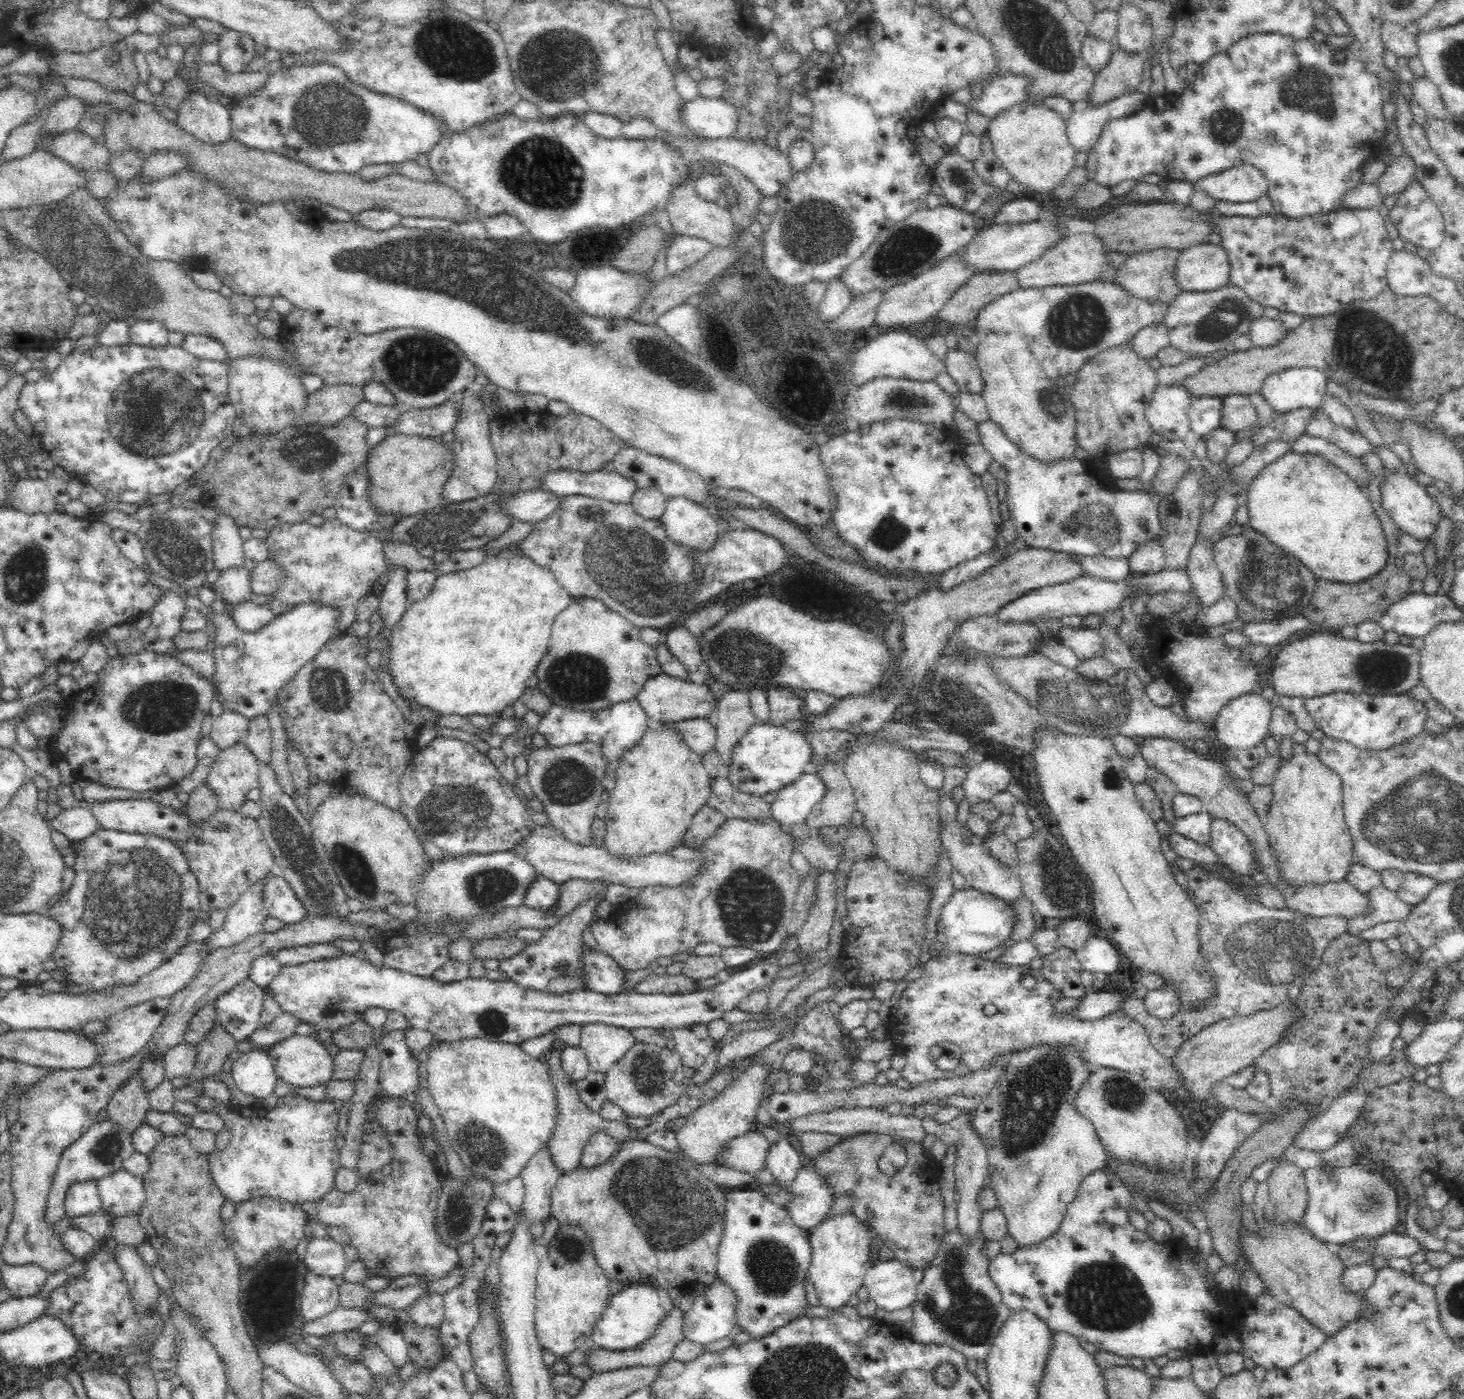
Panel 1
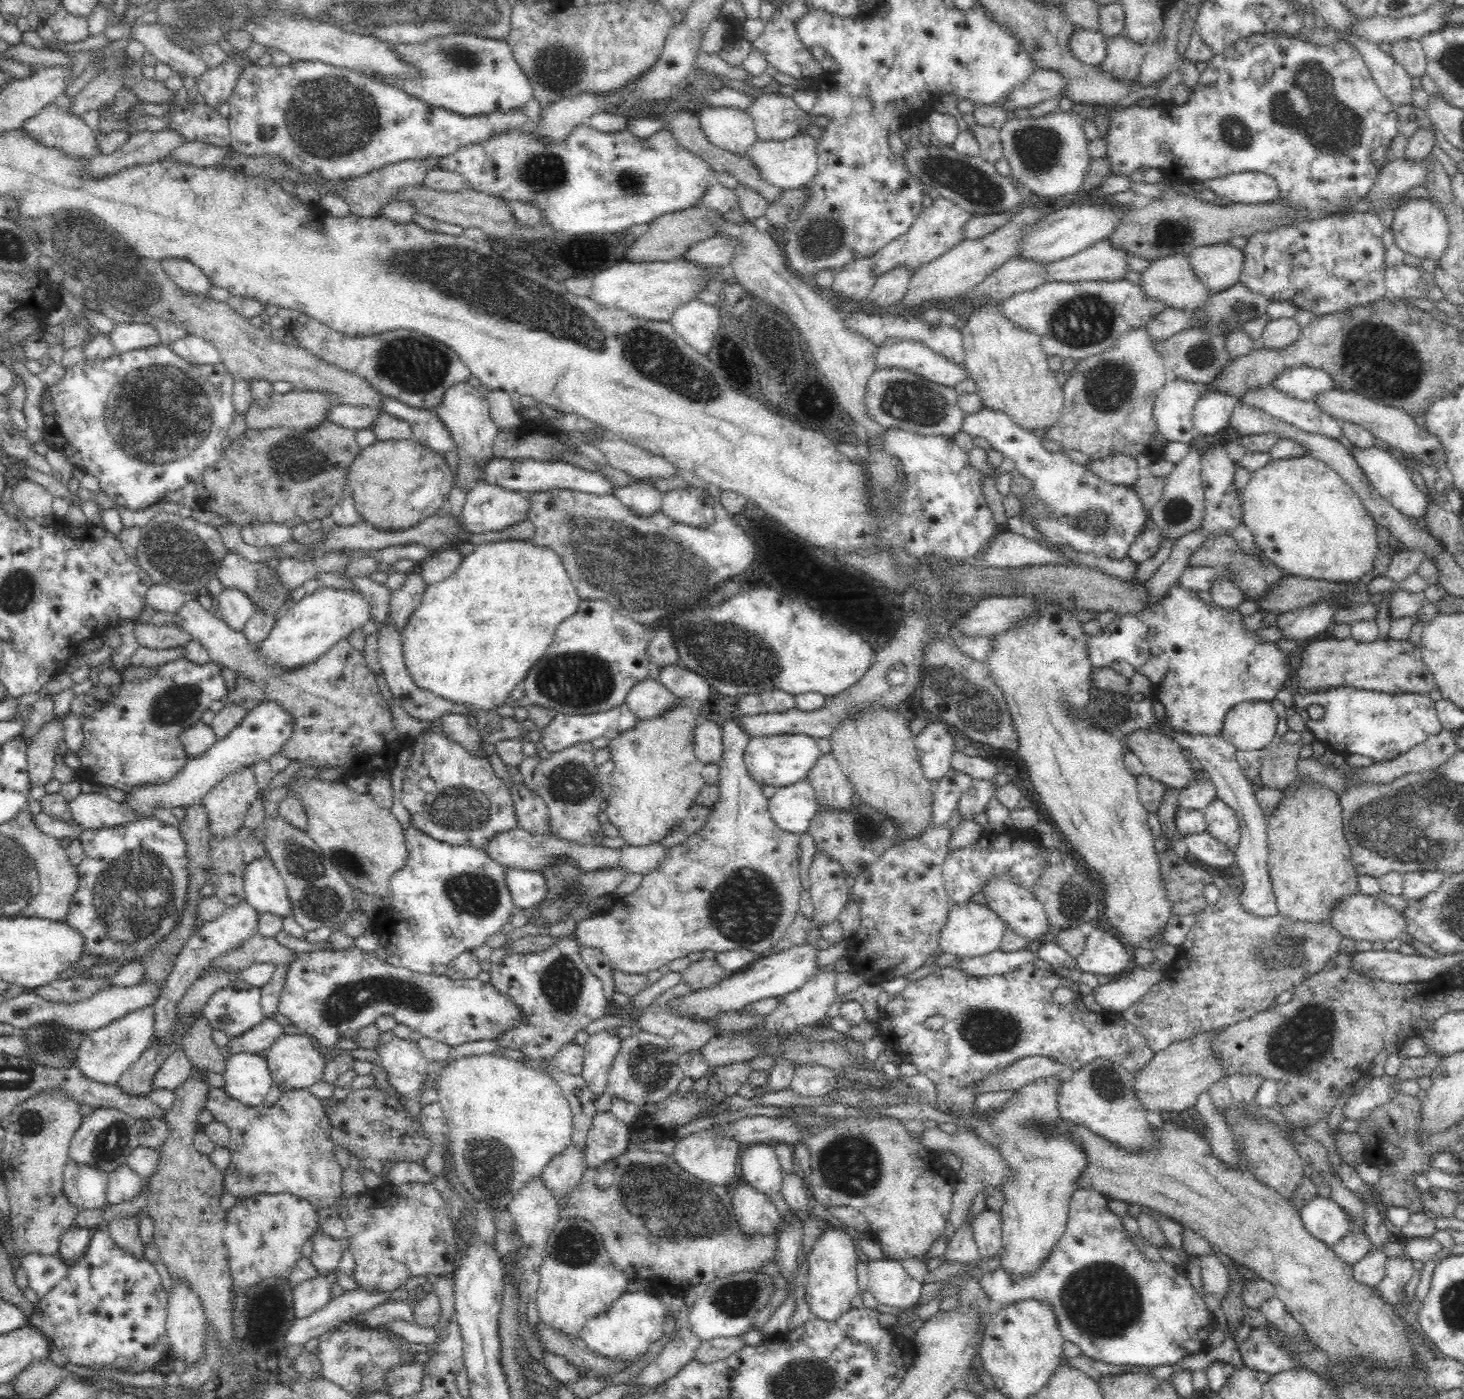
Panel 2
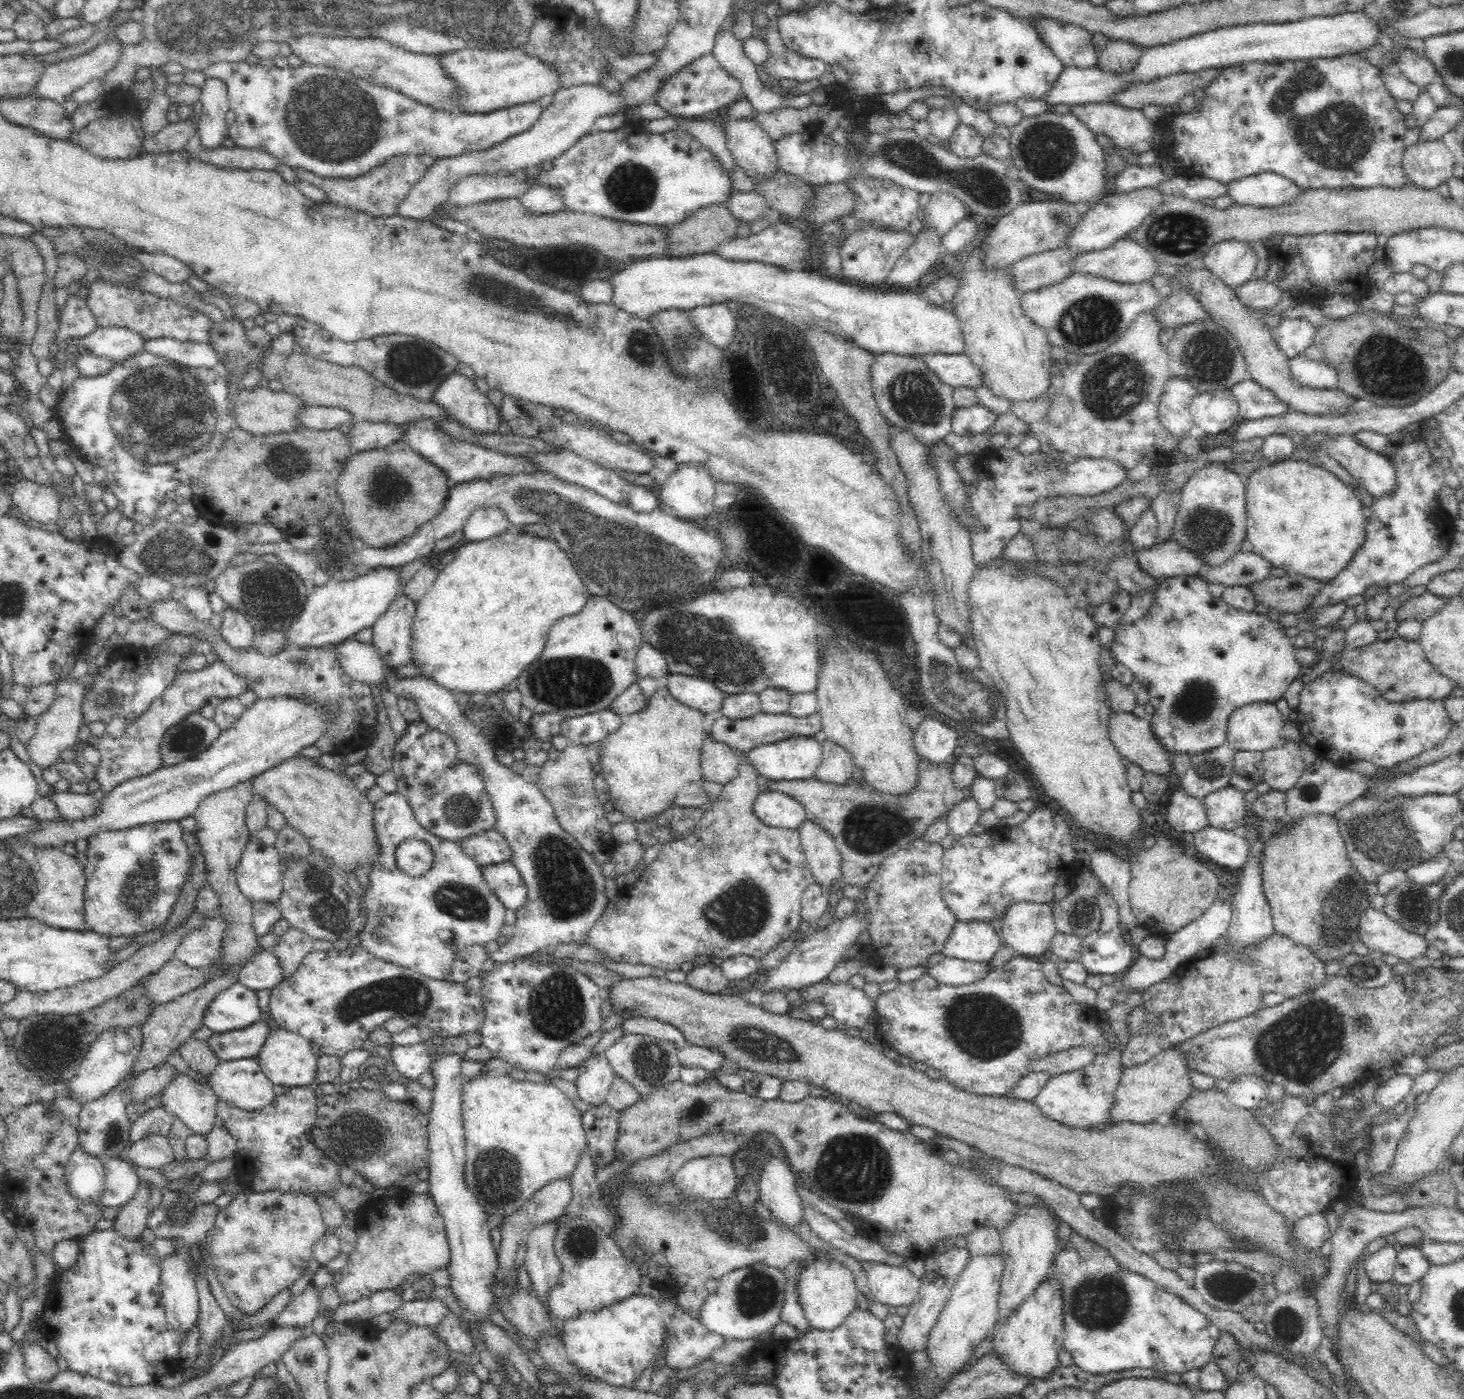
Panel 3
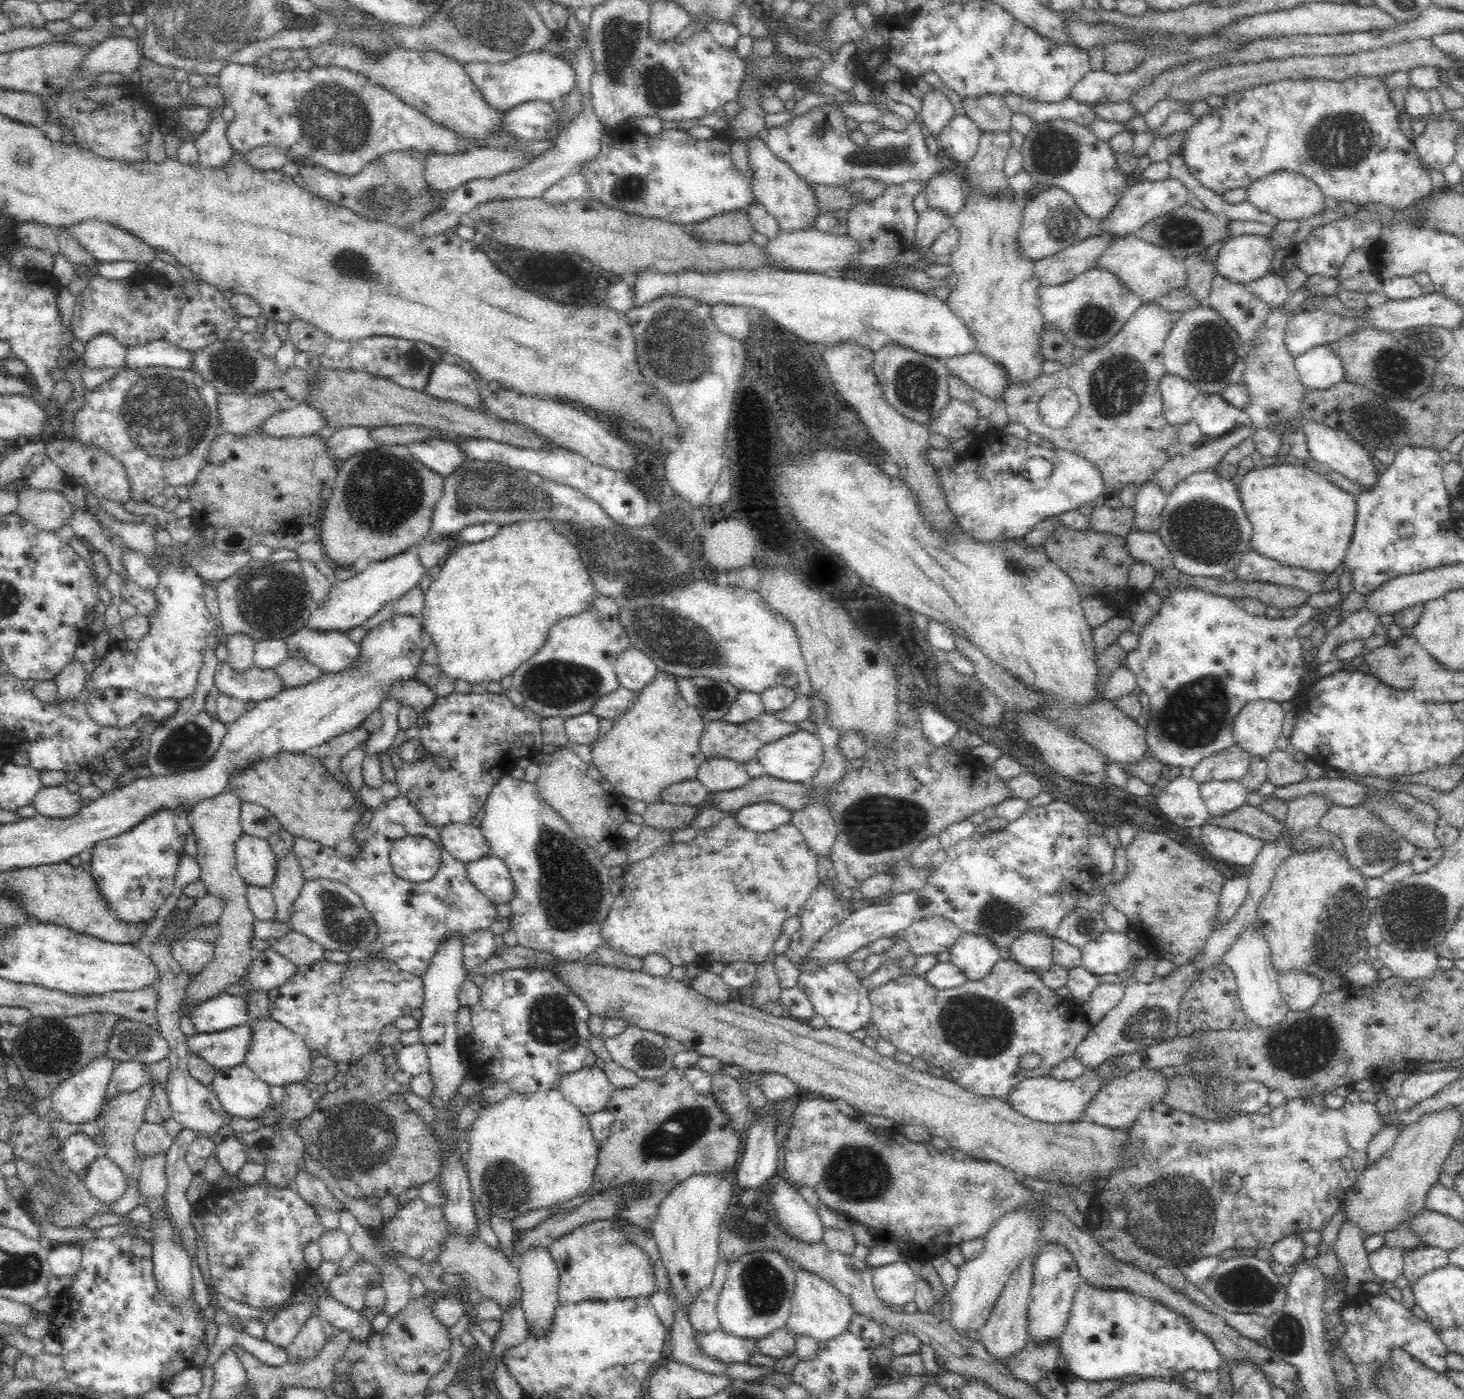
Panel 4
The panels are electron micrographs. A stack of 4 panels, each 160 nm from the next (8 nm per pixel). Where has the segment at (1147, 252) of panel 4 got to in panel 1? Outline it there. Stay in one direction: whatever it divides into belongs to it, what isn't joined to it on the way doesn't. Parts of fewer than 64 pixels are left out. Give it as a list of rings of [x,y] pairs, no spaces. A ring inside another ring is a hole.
[[[1094,233],[1068,235],[1039,259],[1015,270],[1019,288],[1078,285],[1096,281],[1110,266],[1106,251],[1103,242]]]

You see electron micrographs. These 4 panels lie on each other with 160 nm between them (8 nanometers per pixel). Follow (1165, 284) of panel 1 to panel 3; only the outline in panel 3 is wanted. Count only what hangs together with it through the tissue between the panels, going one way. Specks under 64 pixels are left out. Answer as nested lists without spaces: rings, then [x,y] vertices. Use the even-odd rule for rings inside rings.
[[[1206,268],[1196,269],[1194,272],[1189,271],[1184,276],[1178,277],[1177,280],[1179,281],[1177,288],[1185,287],[1196,292],[1199,301],[1211,319],[1222,325],[1228,333],[1234,336],[1247,362],[1248,378],[1258,383],[1262,388],[1272,391],[1278,399],[1288,405],[1288,408],[1317,415],[1330,412],[1332,408],[1341,414],[1347,414],[1348,410],[1353,410],[1352,406],[1354,406],[1356,399],[1348,396],[1339,388],[1320,390],[1303,385],[1296,380],[1289,367],[1289,358],[1279,349],[1274,337],[1272,337],[1271,329],[1266,324],[1266,318],[1272,313],[1270,310],[1260,310],[1259,308],[1252,310],[1244,306],[1244,303],[1237,297],[1235,289],[1224,284]]]

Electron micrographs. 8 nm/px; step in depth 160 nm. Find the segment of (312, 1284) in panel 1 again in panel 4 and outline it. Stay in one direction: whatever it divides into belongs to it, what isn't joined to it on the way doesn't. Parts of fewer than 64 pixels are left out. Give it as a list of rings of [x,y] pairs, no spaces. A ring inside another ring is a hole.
[[[292,1304],[280,1310],[266,1325],[265,1339],[284,1349],[296,1338],[304,1320],[310,1316],[312,1306]]]

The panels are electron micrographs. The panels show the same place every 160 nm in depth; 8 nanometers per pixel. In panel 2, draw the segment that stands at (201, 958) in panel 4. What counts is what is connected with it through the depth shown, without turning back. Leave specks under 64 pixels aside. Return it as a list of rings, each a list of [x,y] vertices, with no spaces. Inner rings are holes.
[[[246,900],[240,904],[228,907],[222,916],[210,922],[203,921],[196,925],[192,934],[187,938],[186,944],[179,950],[174,960],[172,972],[167,978],[160,996],[151,1005],[154,1009],[155,1026],[154,1034],[160,1039],[168,1039],[177,1026],[177,1004],[183,999],[184,993],[190,988],[190,985],[200,977],[206,966],[217,956],[222,956],[228,949],[236,948],[243,942],[246,942],[251,936],[258,933],[258,911],[246,903]]]

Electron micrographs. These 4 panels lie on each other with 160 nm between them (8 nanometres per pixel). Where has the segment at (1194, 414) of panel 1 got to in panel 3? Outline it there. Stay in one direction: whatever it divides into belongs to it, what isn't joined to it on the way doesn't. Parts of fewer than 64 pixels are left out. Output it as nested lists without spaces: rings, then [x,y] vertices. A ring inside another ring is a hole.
[[[1231,389],[1198,393],[1189,404],[1194,423],[1207,434],[1218,434],[1239,422],[1239,406]]]

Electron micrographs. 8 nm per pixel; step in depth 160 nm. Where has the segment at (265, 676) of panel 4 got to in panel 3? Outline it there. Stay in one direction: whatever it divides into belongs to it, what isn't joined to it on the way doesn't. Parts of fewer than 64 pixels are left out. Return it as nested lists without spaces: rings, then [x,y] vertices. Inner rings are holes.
[[[220,660],[196,672],[182,672],[161,697],[152,701],[148,710],[137,721],[126,725],[124,735],[120,739],[112,739],[106,734],[102,738],[94,736],[90,738],[90,746],[98,748],[101,754],[101,763],[95,767],[95,780],[99,782],[100,790],[110,792],[124,780],[158,770],[161,767],[158,746],[168,728],[186,718],[188,714],[199,711],[202,706],[208,704],[208,699],[212,696],[218,696],[221,699],[234,698],[248,690],[252,689],[244,678],[234,673],[232,668]]]

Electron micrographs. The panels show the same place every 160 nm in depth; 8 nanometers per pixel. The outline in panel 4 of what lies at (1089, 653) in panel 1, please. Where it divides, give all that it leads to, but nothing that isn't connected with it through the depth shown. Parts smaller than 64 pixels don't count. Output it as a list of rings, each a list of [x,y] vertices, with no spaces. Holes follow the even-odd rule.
[[[1180,588],[1172,592],[1172,595],[1164,599],[1160,612],[1145,624],[1139,631],[1140,639],[1138,647],[1127,653],[1127,667],[1136,675],[1137,686],[1149,696],[1147,710],[1148,720],[1146,729],[1146,743],[1148,743],[1148,754],[1158,759],[1163,765],[1180,767],[1183,772],[1192,770],[1203,758],[1218,754],[1226,748],[1235,744],[1233,735],[1233,720],[1238,716],[1242,707],[1250,701],[1268,699],[1274,702],[1285,700],[1295,702],[1297,700],[1300,686],[1308,675],[1306,668],[1306,652],[1302,649],[1300,637],[1296,631],[1302,624],[1306,624],[1312,616],[1318,612],[1316,608],[1308,604],[1298,607],[1298,614],[1294,618],[1276,618],[1272,620],[1267,616],[1257,616],[1244,611],[1235,600],[1226,596],[1212,595],[1200,589]]]

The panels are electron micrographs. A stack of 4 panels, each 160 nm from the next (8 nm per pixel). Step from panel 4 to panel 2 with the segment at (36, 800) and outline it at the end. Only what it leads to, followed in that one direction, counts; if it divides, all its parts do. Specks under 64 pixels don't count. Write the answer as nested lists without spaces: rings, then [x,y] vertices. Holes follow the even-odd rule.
[[[100,792],[80,793],[68,804],[73,821],[83,829],[114,827],[139,820],[128,805],[111,800]]]

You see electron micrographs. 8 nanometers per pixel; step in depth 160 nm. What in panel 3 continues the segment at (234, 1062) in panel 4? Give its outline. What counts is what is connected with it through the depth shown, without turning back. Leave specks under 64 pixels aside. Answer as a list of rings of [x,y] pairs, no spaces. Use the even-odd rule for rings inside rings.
[[[254,1022],[247,1028],[214,1033],[207,1044],[221,1062],[256,1057],[268,1039],[269,1027],[264,1022]]]

